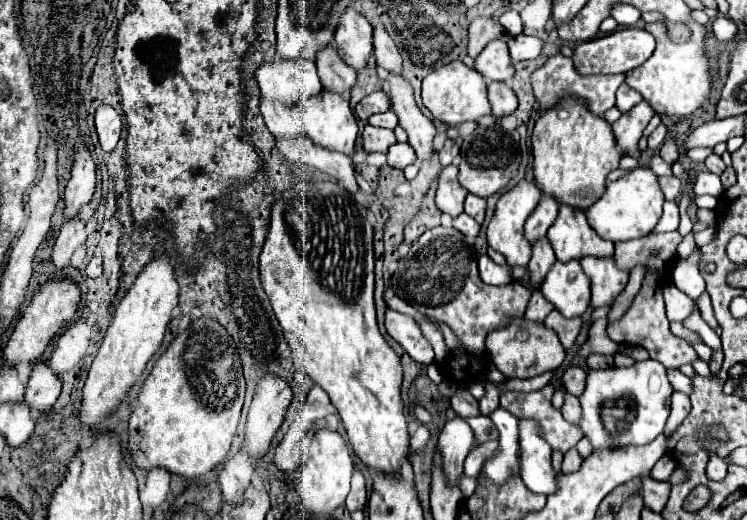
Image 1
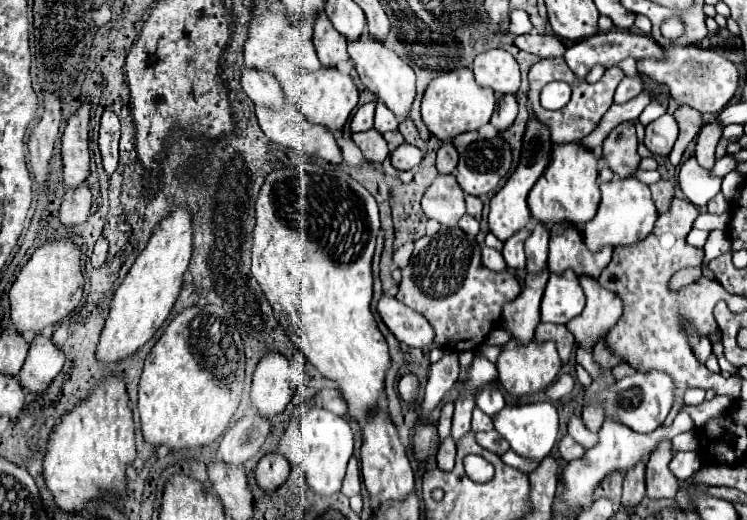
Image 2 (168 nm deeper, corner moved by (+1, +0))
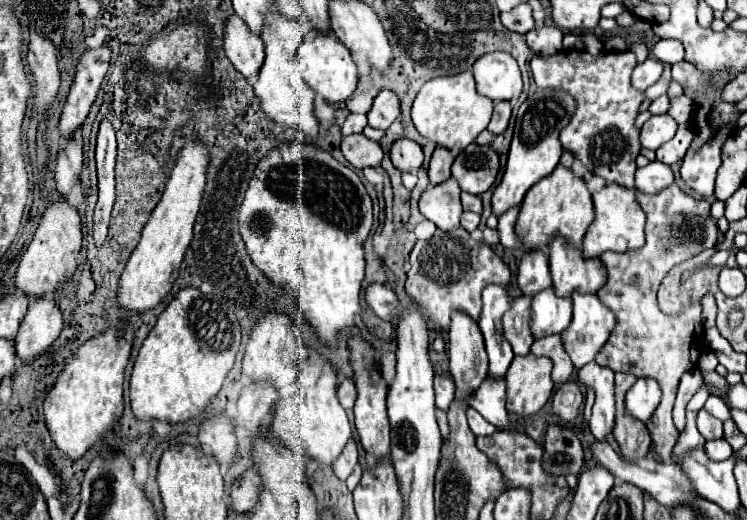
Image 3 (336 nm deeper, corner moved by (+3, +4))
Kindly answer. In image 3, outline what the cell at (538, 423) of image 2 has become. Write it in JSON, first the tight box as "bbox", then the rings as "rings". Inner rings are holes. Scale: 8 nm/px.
{"bbox":[470,379,514,431],"rings":[[[486,379],[478,391],[472,395],[470,405],[496,429],[510,431],[514,427],[514,421],[510,413],[506,411],[506,395],[504,395],[504,379],[502,381],[490,381]]]}

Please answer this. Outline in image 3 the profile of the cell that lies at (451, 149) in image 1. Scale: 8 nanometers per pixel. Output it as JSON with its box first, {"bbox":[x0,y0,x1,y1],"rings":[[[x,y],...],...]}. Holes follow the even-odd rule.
{"bbox":[428,147,454,185],"rings":[[[436,147],[432,159],[430,159],[430,167],[428,167],[428,177],[430,177],[430,183],[436,185],[436,183],[442,183],[450,177],[450,167],[454,163],[454,155],[450,153],[450,149],[442,149],[442,147]]]}

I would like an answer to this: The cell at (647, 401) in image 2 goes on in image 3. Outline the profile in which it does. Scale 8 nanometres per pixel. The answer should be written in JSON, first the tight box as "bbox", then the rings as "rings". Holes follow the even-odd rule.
{"bbox":[626,379,662,423],"rings":[[[638,379],[626,393],[626,413],[642,423],[648,423],[652,411],[658,409],[662,399],[662,389],[656,379]]]}

